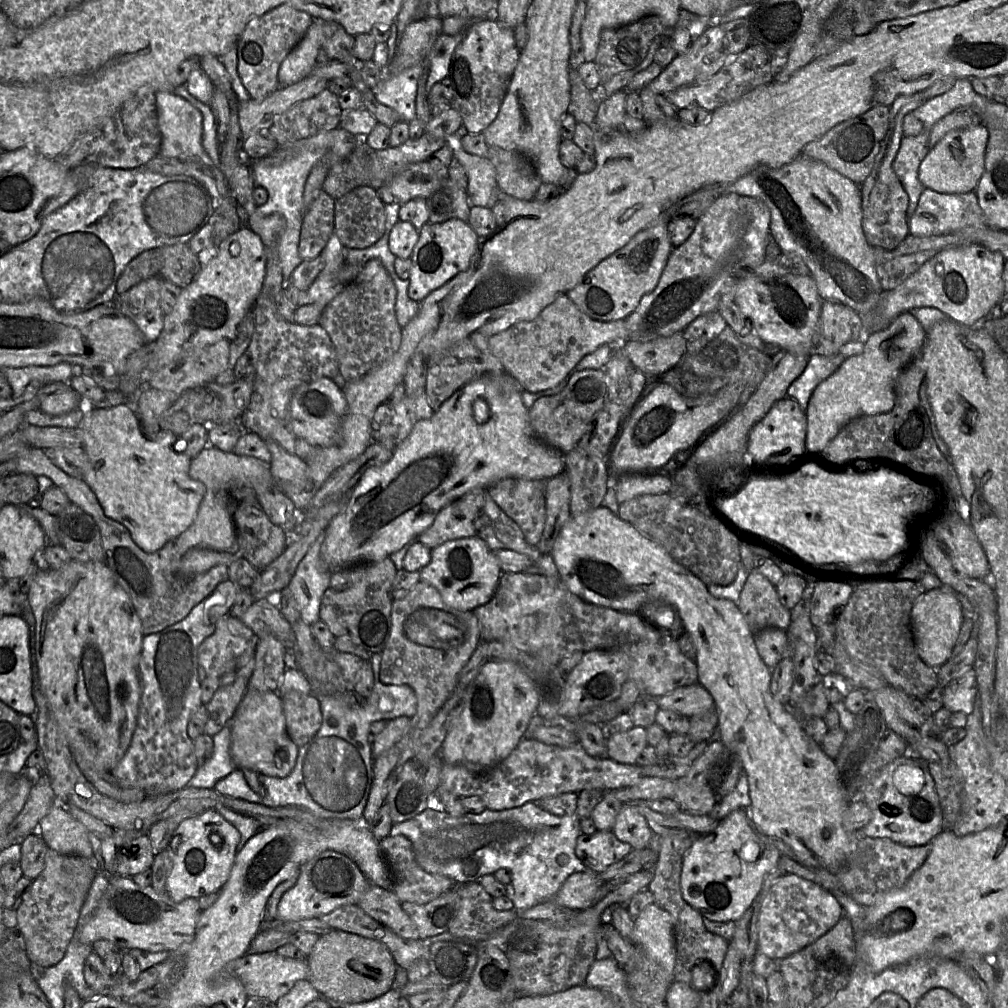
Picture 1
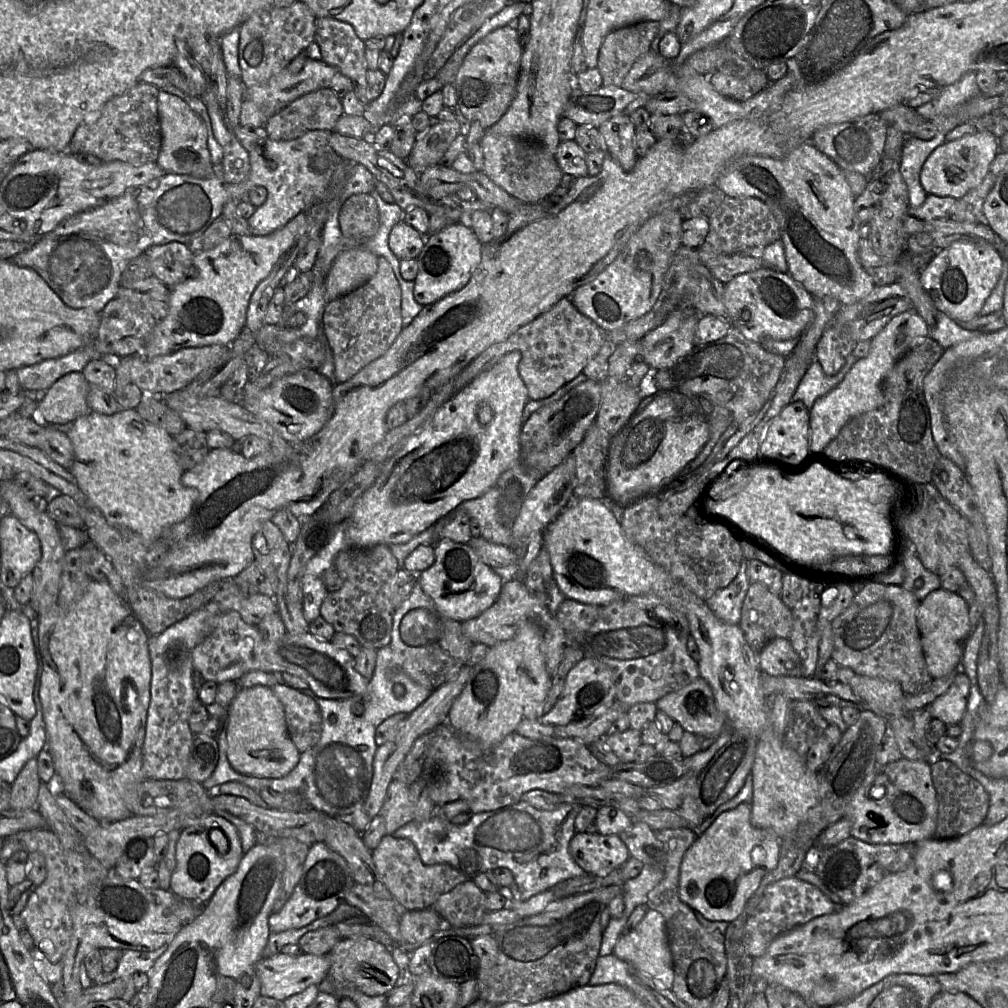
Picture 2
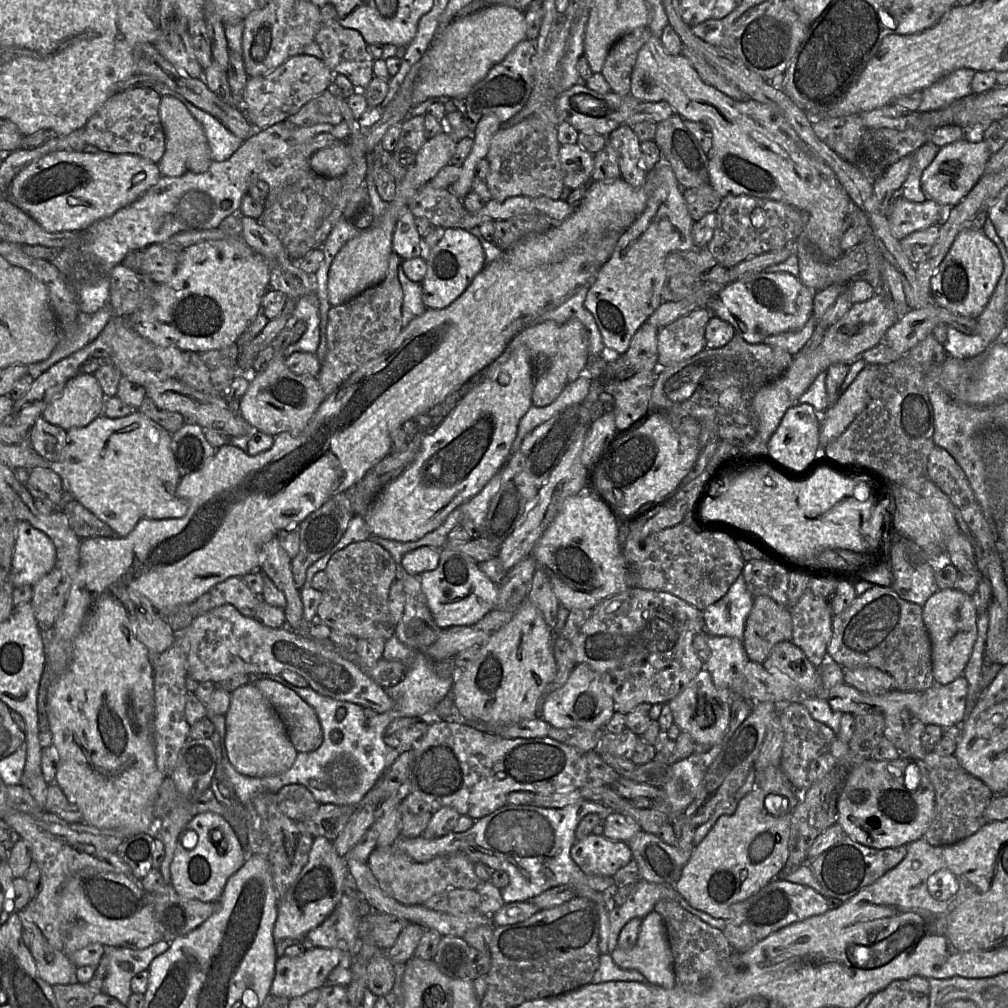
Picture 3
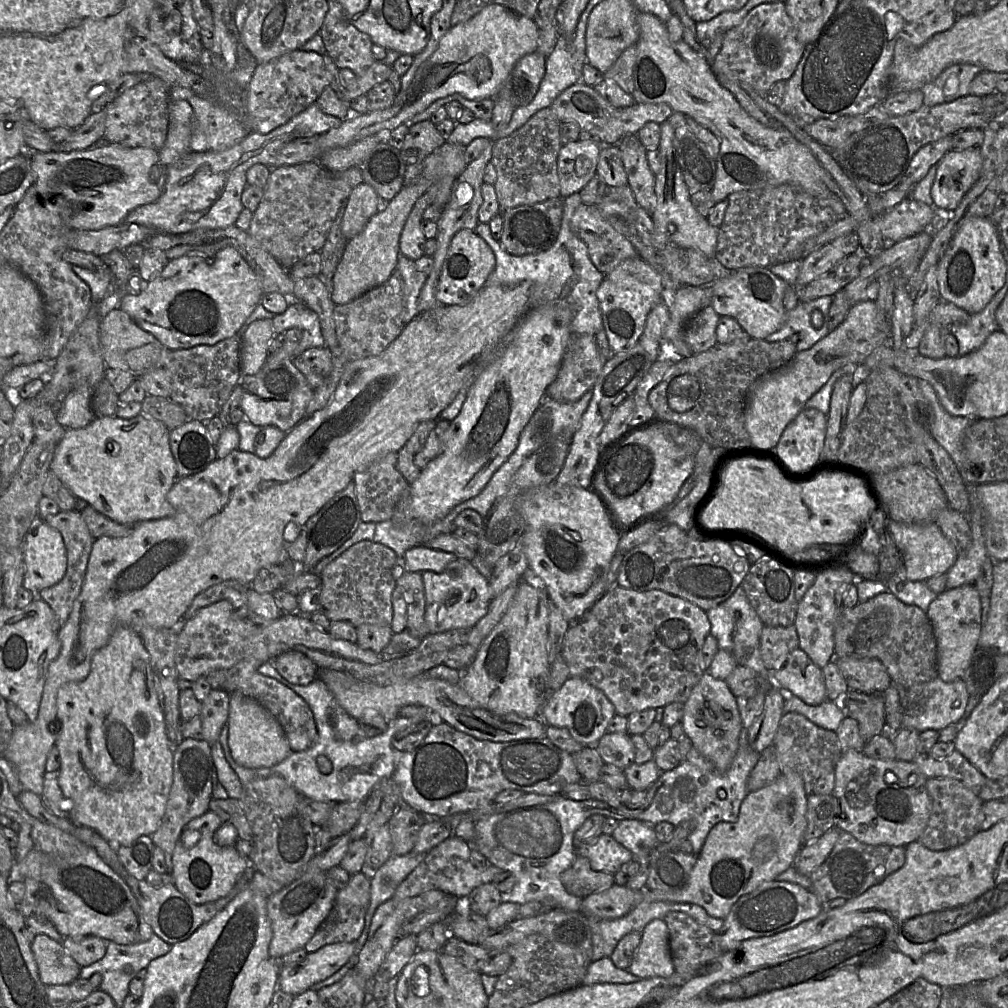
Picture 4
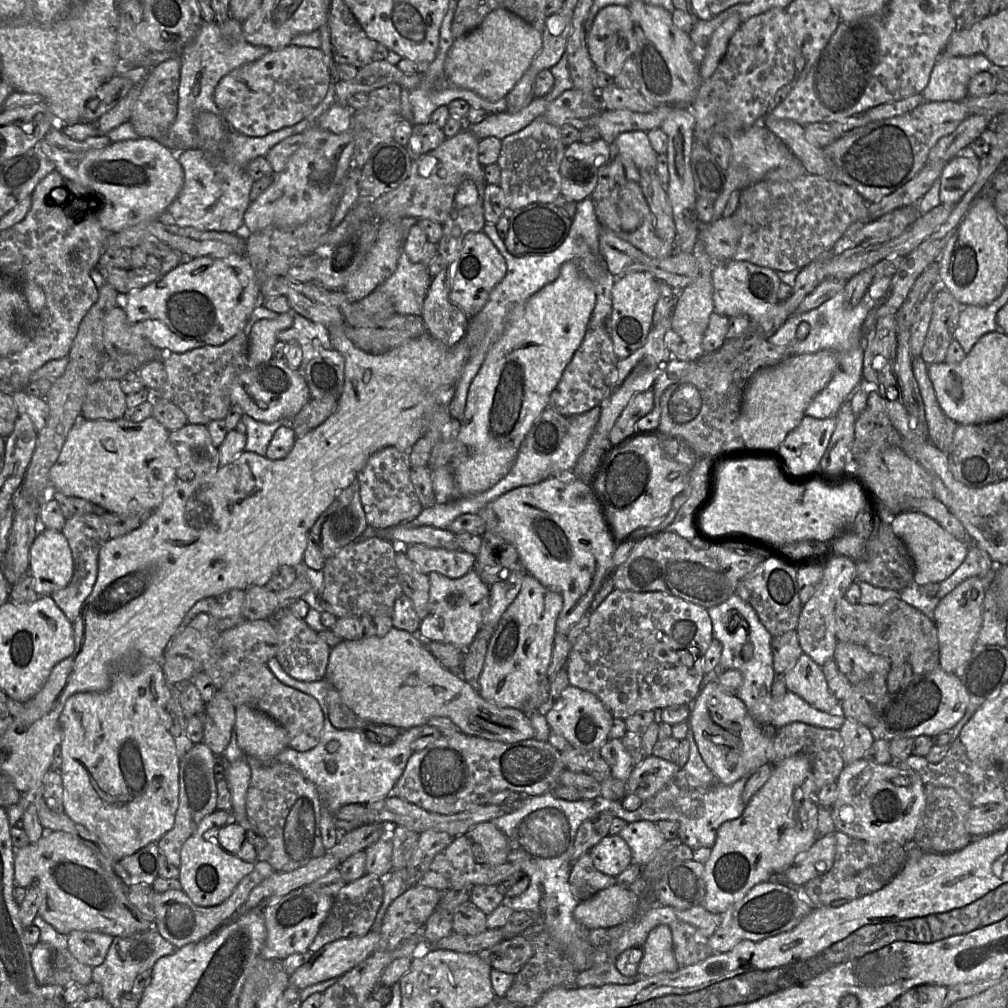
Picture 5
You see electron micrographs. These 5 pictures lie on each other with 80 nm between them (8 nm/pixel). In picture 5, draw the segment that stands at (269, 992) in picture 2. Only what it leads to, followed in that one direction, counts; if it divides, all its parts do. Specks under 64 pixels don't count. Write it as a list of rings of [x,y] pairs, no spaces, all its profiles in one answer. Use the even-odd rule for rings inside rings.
[[[370,931],[365,936],[342,938],[326,944],[289,975],[289,986],[299,991],[346,972],[369,958],[377,949],[380,933]]]

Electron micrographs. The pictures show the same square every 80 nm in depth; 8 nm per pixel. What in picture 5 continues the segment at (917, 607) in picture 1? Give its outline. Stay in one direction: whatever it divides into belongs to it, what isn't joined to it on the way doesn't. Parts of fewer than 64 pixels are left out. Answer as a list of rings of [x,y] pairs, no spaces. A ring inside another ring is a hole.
[[[991,570],[984,578],[970,577],[943,597],[934,610],[934,623],[939,641],[939,667],[949,673],[957,673],[968,661],[978,638],[984,610],[985,594],[995,575]]]

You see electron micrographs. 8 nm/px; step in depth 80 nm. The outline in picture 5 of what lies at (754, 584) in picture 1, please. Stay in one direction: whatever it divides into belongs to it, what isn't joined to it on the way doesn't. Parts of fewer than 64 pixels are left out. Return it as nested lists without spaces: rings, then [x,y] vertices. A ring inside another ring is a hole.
[[[796,630],[787,631],[781,635],[773,636],[773,667],[778,675],[783,675],[792,669],[799,657],[804,653]]]

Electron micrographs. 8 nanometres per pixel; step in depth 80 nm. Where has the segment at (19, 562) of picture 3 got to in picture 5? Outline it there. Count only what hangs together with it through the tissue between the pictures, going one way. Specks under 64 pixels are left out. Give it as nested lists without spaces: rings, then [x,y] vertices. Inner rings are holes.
[[[43,528],[29,553],[28,574],[39,596],[50,596],[72,579],[74,562],[69,543],[61,531]]]

